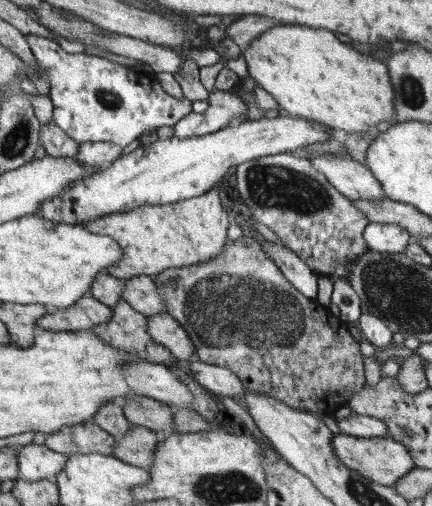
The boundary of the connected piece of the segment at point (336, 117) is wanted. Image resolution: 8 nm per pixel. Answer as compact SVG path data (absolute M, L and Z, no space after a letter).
M278 25L266 29L256 37L248 49L242 51L246 61L248 77L256 81L266 93L270 93L280 109L286 109L292 117L300 115L320 125L330 127L332 131L340 129L346 133L366 133L370 127L378 123L396 125L398 119L394 117L394 91L388 77L388 67L376 61L372 55L356 53L350 45L340 43L330 29L310 29L298 25Z

